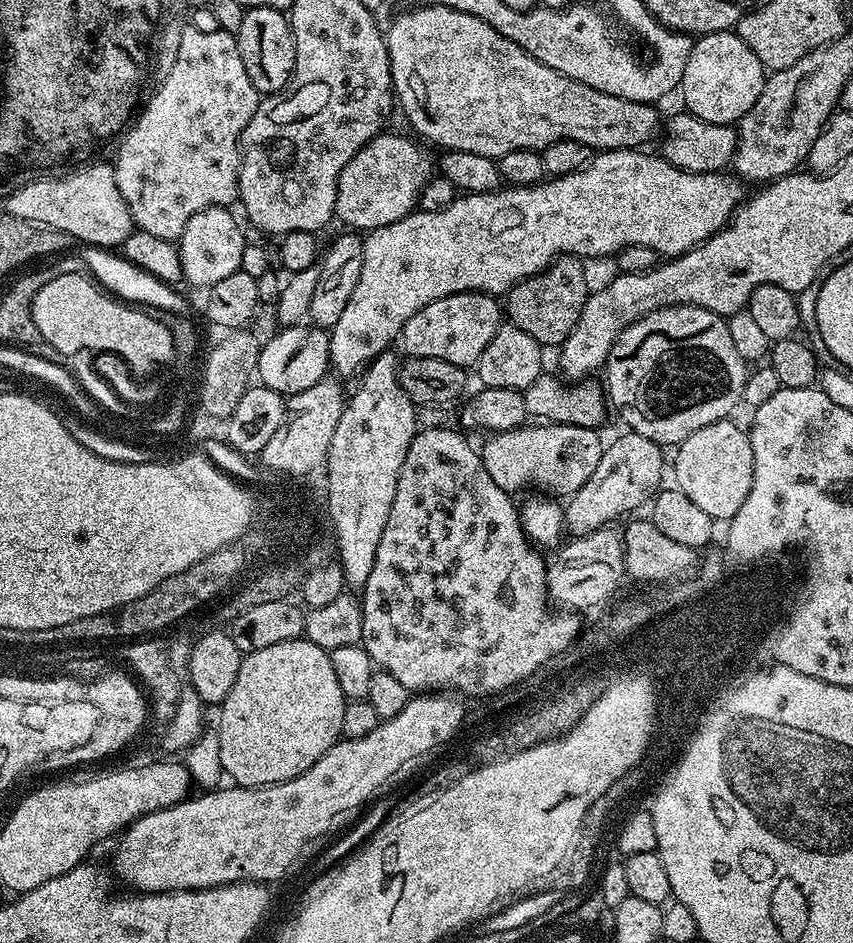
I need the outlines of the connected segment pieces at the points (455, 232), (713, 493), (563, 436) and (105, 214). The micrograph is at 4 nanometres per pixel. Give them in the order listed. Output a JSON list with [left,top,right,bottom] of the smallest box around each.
[[328,148,746,378],[675,419,754,522],[482,422,606,498],[7,170,134,249]]

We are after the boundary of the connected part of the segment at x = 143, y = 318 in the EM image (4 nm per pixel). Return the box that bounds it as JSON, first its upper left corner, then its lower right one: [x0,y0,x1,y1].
[32,274,168,368]

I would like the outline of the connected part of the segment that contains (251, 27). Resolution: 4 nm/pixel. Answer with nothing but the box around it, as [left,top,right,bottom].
[234,8,296,94]

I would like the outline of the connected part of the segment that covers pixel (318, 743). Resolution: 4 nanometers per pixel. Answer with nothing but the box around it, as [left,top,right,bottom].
[218,638,345,788]

